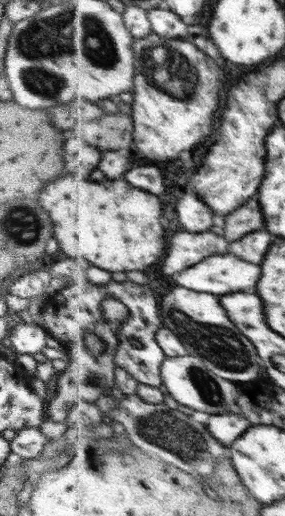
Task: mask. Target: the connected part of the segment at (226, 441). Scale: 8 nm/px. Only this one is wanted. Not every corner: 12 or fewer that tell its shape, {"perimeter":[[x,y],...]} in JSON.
{"perimeter":[[240,412],[209,415],[206,426],[228,447],[252,425]]}

